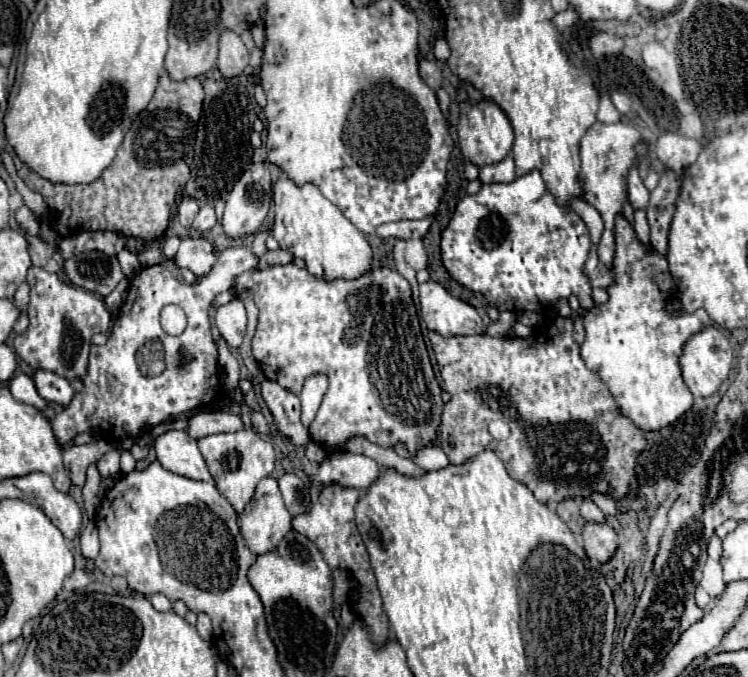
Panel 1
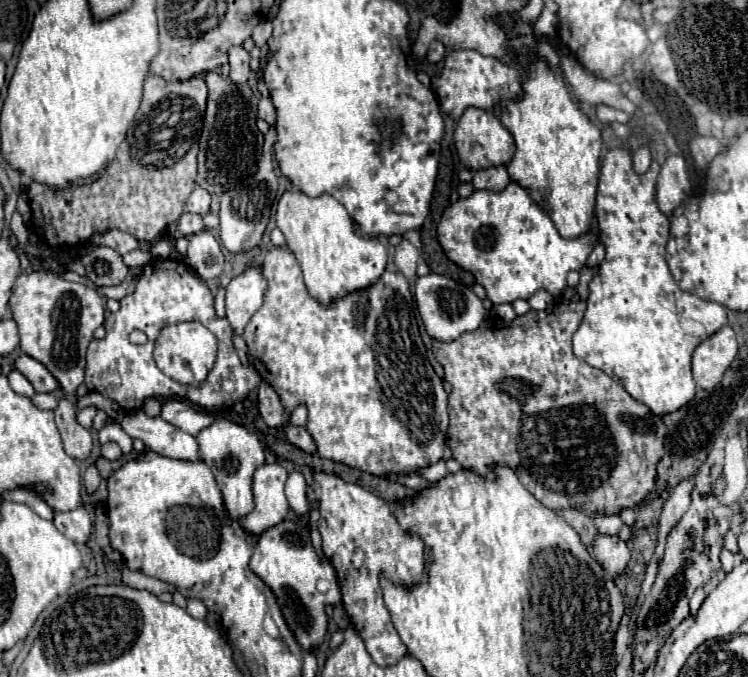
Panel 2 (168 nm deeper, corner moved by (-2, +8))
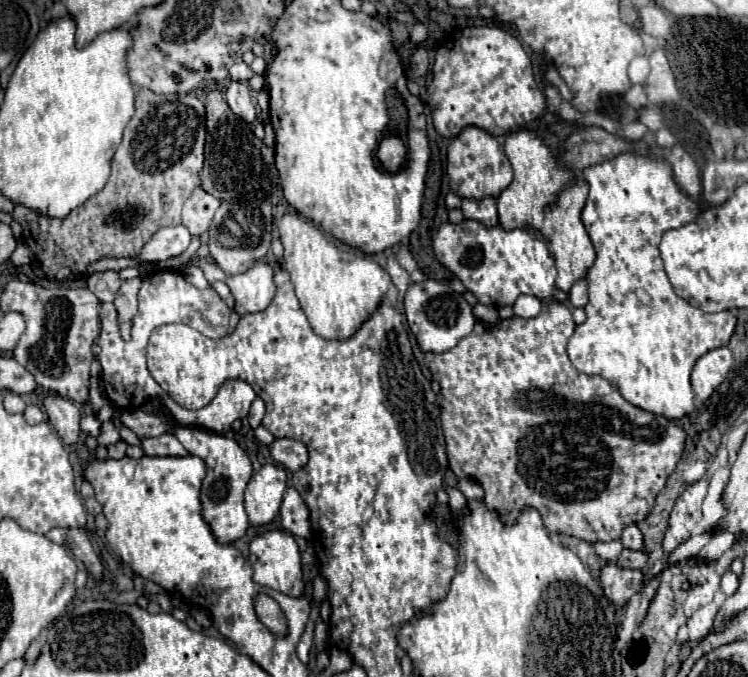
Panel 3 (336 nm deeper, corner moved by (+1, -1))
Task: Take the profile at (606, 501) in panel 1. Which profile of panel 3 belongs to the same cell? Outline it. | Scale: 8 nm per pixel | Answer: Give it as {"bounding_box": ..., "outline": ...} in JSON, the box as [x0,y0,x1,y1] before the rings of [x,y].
{"bounding_box":[621,524,643,550],"outline":[[[631,524],[623,530],[621,540],[623,540],[625,548],[631,548],[631,550],[641,550],[643,548],[643,534],[639,532],[639,528],[635,524]]]}

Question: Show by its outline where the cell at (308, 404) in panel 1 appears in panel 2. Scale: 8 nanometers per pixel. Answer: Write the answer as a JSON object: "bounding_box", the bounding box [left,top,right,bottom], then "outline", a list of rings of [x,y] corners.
{"bounding_box":[290,405,308,427],"outline":[[[298,405],[292,415],[290,415],[290,425],[296,425],[296,427],[304,427],[306,425],[306,417],[308,417],[308,411],[304,405]]]}

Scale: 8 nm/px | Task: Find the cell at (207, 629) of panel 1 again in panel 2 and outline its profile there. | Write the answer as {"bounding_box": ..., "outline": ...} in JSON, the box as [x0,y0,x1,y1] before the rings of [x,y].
{"bounding_box":[186,599,208,619],"outline":[[[188,599],[186,611],[188,611],[192,617],[196,617],[196,619],[204,619],[204,617],[206,617],[206,613],[208,613],[206,605],[204,605],[202,601],[198,601],[198,599]]]}

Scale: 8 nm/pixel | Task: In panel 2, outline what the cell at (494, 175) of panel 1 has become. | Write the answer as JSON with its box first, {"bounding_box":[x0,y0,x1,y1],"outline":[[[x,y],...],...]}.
{"bounding_box":[472,167,510,189],"outline":[[[492,167],[492,169],[482,169],[474,173],[472,185],[474,189],[504,189],[504,185],[508,185],[510,177],[506,173],[506,167]]]}

